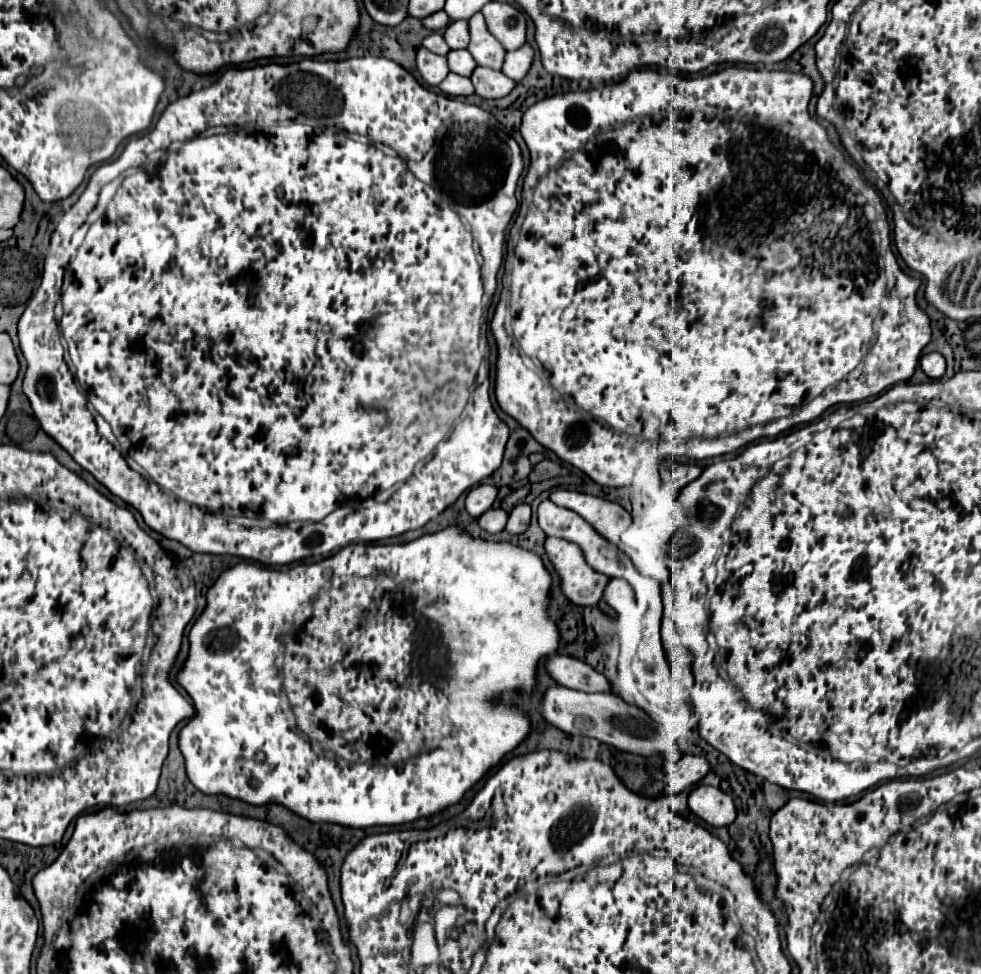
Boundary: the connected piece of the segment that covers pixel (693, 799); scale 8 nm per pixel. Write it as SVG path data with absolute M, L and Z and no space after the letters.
M696 787L688 795L688 807L712 827L728 827L736 819L734 799L718 787Z

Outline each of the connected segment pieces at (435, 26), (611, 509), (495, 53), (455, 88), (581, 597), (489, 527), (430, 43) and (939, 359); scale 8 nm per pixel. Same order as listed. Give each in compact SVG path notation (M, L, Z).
M438 11L438 13L434 13L434 15L426 17L426 19L422 19L422 23L424 23L430 31L442 31L442 29L450 23L450 19L448 19L446 11Z
M556 489L550 495L550 501L554 501L560 507L572 509L578 515L582 515L594 529L610 539L612 543L620 545L620 535L626 531L626 525L630 525L632 517L630 513L620 507L618 503L586 495L586 493L576 493L576 491L566 491L566 489Z
M476 13L474 17L470 17L468 23L470 23L470 45L468 45L468 51L474 55L478 65L484 65L484 67L490 67L490 69L500 69L502 63L504 63L506 49L486 29L484 15Z
M450 73L450 75L442 81L440 89L442 89L446 95L452 95L452 97L460 97L460 95L462 95L462 97L468 97L468 95L474 93L472 81L470 81L468 77L462 77L462 75L456 75L456 73Z
M548 537L546 553L562 579L564 595L576 605L598 605L610 577L594 571L586 563L582 549L566 539Z
M490 509L478 519L480 527L488 533L500 533L506 527L506 521L508 521L508 513L504 509Z
M432 33L432 35L428 35L422 45L424 45L426 49L430 49L432 53L436 53L436 55L448 55L448 51L450 51L450 47L446 47L446 41L444 41L442 33Z
M928 353L920 359L920 367L930 379L940 379L946 371L946 361L940 353Z

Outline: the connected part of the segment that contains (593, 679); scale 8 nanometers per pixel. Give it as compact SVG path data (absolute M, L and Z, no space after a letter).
M552 655L548 659L546 667L548 667L548 673L558 681L558 685L564 685L568 689L576 689L576 691L584 691L584 693L612 691L610 681L580 659Z

